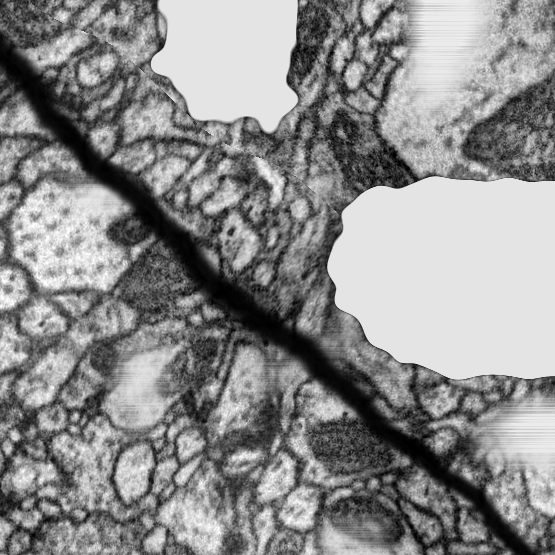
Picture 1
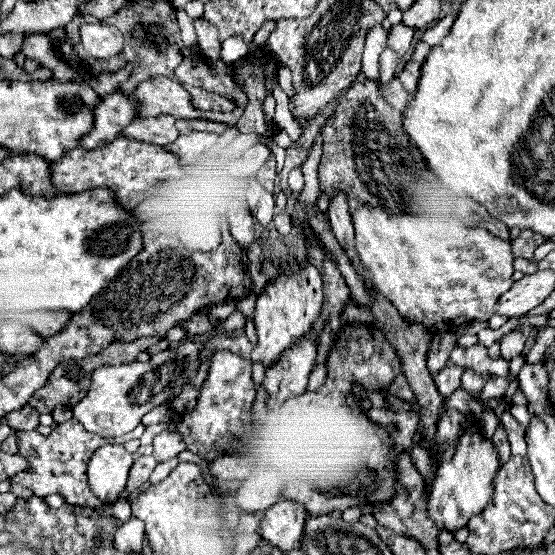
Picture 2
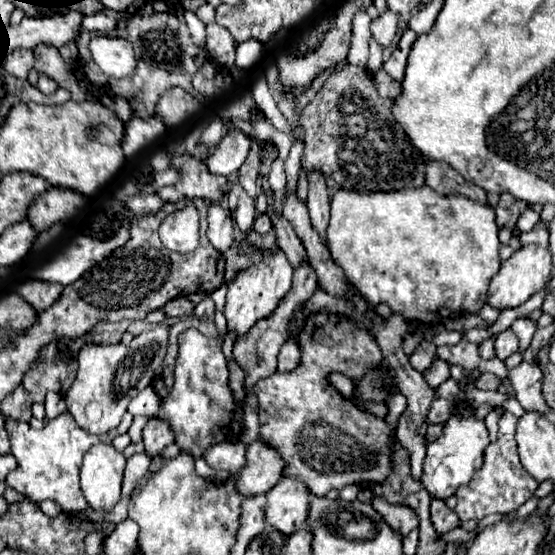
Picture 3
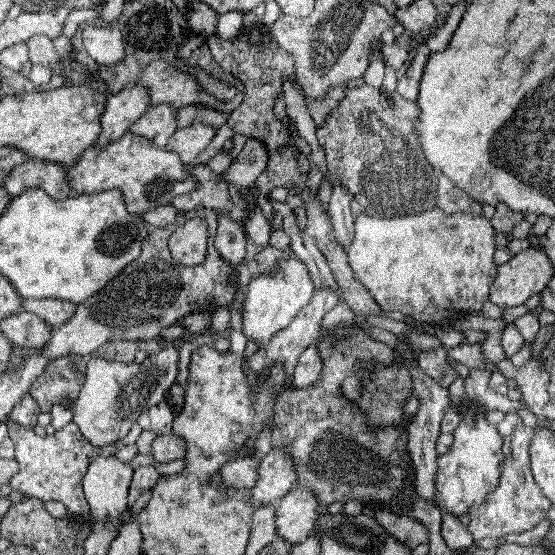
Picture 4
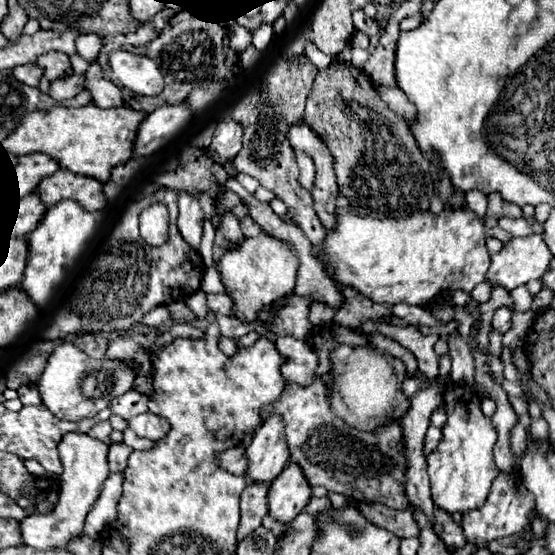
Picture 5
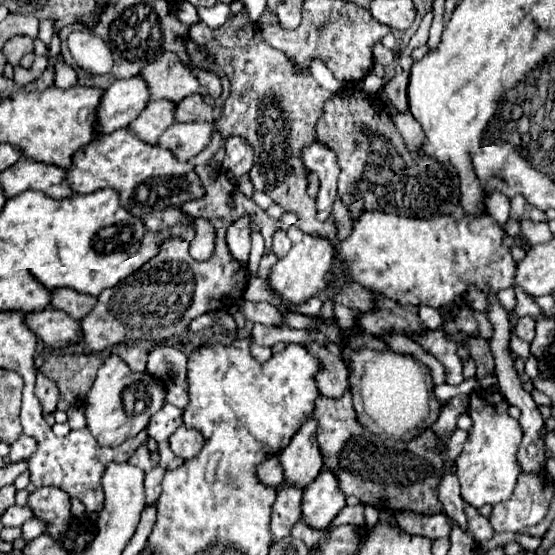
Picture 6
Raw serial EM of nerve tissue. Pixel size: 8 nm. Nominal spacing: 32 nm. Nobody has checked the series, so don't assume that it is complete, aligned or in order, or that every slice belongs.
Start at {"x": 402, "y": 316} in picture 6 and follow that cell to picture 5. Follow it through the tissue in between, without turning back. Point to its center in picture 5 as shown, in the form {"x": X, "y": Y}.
{"x": 356, "y": 309}

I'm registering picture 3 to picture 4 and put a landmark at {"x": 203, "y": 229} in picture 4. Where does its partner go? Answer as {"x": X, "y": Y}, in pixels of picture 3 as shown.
{"x": 195, "y": 220}

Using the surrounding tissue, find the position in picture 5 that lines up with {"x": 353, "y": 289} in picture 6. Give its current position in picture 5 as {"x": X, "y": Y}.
{"x": 325, "y": 288}

